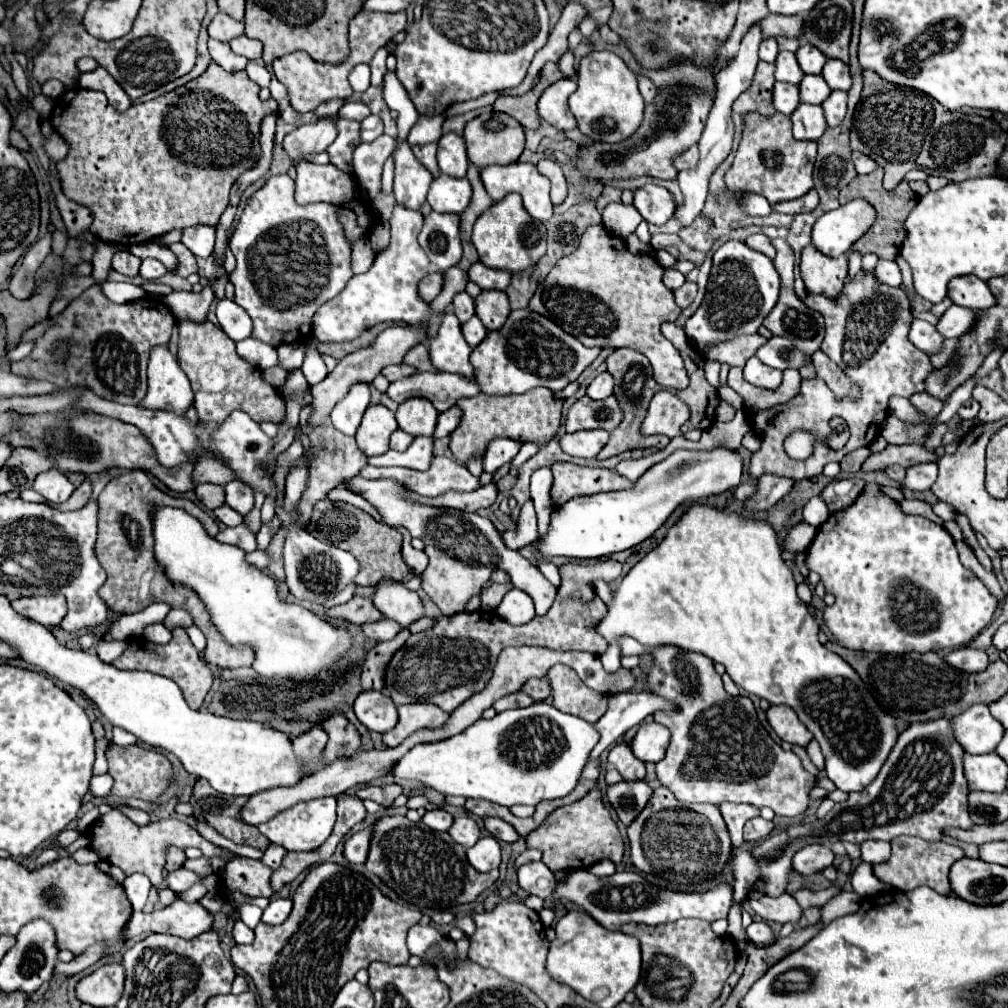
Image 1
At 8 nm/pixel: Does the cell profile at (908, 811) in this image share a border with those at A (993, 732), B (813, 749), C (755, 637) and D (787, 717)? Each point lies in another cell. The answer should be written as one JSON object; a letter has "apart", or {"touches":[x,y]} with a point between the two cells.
{"A":{"touches":[955,738]},"B":"apart","C":{"touches":[879,770]},"D":"apart"}

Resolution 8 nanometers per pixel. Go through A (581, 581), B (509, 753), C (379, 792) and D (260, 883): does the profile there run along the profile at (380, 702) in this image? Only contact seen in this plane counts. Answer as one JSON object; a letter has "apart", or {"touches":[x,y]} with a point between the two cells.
{"A":{"touches":[391,698]},"B":"apart","C":"apart","D":"apart"}

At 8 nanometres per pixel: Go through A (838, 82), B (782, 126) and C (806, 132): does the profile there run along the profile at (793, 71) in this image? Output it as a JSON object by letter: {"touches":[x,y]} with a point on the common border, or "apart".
{"A":"apart","B":"apart","C":"apart"}

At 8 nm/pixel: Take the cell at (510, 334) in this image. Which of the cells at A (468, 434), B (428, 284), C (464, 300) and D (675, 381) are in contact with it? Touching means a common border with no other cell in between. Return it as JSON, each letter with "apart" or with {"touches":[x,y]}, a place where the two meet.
{"A":{"touches":[519,393]},"B":"apart","C":"apart","D":{"touches":[562,329]}}

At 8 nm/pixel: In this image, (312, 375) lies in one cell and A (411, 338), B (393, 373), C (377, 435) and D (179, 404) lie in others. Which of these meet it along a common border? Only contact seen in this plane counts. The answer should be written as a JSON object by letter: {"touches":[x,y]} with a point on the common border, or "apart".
{"A":{"touches":[321,380]},"B":"apart","C":"apart","D":"apart"}

